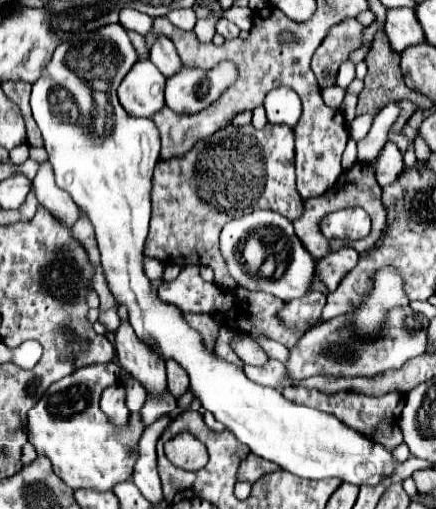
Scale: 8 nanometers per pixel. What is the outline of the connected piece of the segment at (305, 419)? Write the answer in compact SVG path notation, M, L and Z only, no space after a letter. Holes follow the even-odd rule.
M109 24L109 26L99 28L97 36L89 36L87 42L61 44L55 50L47 68L43 70L41 78L33 84L33 92L31 92L33 118L43 134L45 150L47 150L49 162L55 170L57 186L71 194L75 204L87 214L87 218L95 226L95 236L97 236L97 244L99 244L99 252L101 252L101 266L103 266L103 274L105 274L105 280L107 280L107 286L109 286L113 298L117 300L117 304L121 304L129 310L129 322L131 322L135 334L139 336L139 340L143 340L163 360L175 360L187 372L187 376L191 380L189 392L193 394L193 398L197 398L201 402L201 406L215 416L217 422L221 422L229 432L233 432L239 442L247 444L253 454L259 454L261 458L275 462L283 470L287 470L295 476L301 476L301 478L309 478L309 480L341 478L343 482L351 482L357 486L379 484L379 480L387 478L393 472L393 468L397 466L393 462L393 454L387 448L365 438L363 434L355 432L353 428L347 428L343 422L339 422L331 414L319 412L317 408L293 404L279 390L251 382L245 376L243 368L229 364L227 360L219 358L215 352L207 352L201 334L195 332L185 322L183 312L177 306L159 300L157 292L153 292L151 280L145 276L145 270L143 270L143 260L145 260L143 248L145 248L145 238L147 238L147 230L149 230L149 216L151 216L153 168L159 162L159 150L161 150L159 130L151 118L121 118L117 110L123 110L123 108L117 108L113 104L113 96L117 96L115 94L117 82L121 82L125 78L125 74L133 68L133 64L137 60L139 60L137 50L133 48L125 28L119 24ZM75 78L81 78L83 82L99 80L109 86L107 96L109 96L109 102L113 108L113 126L111 126L111 130L103 130L101 136L99 136L99 132L95 132L91 128L91 120L93 120L91 108L89 110L79 108L77 98L75 98L73 90L69 88L69 82L73 82Z

